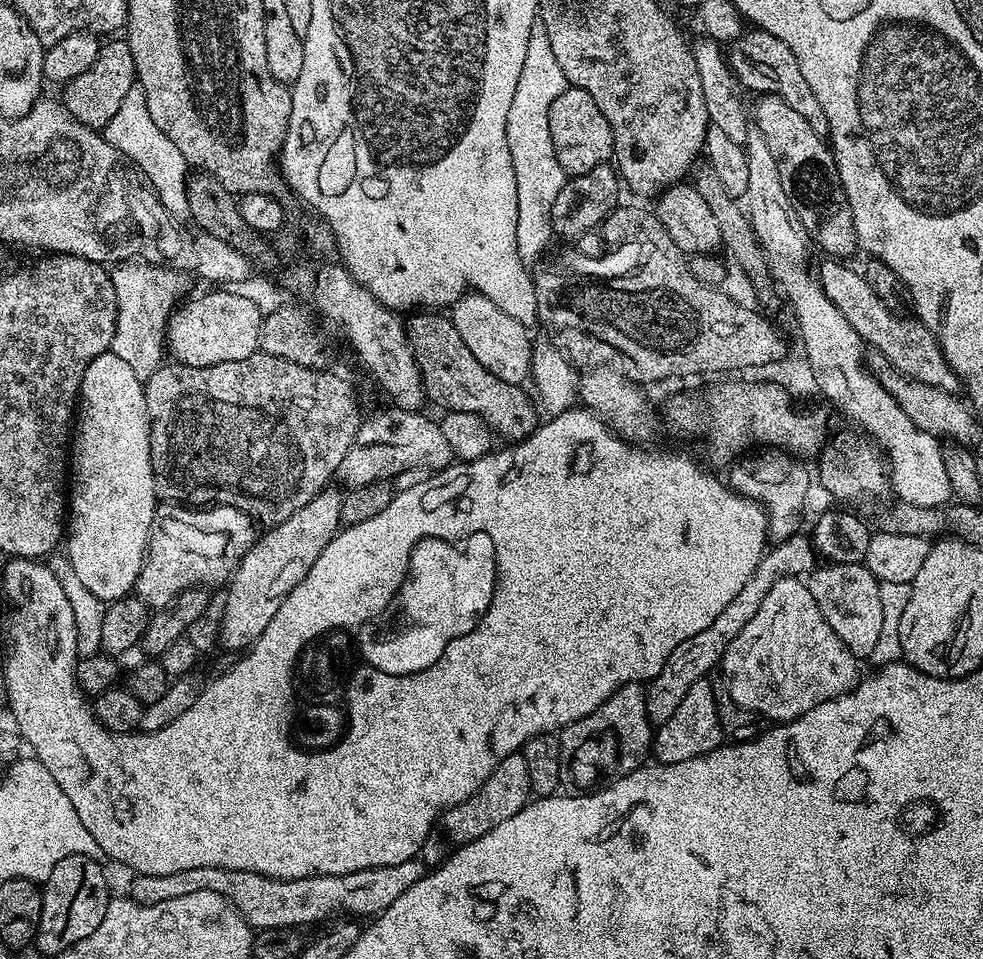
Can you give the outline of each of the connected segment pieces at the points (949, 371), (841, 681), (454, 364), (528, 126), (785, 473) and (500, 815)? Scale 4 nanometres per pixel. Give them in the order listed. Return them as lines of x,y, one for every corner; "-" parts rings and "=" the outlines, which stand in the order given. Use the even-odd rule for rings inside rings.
832,258
829,264
818,272
818,280
824,289
824,295
834,302
834,306
846,318
850,326
860,335
861,340
869,349
875,350
904,376
912,380
922,382
926,386
934,386
943,392
959,393
962,381
957,376
940,349
940,343
926,330
926,326
920,320
907,314
897,314
885,306
881,298
866,282
866,278
856,269
847,268
847,263
=
784,576
778,582
774,582
774,586
770,586
766,598
762,598
762,606
758,606
758,614
754,614
754,618
750,618
750,622
746,622
746,626
742,626
740,633
730,642
722,661
722,675
730,690
730,698
734,698
734,702
738,702
738,706
756,712
768,722
787,722
797,720
802,714
806,714
806,710
814,710
814,706
838,698
856,687
858,683
856,664
858,664
857,657
852,656
850,650
846,650
842,638
838,638
838,634
834,634
830,622
826,622
826,618
822,618
822,610
818,610
818,602
814,602
814,594
810,594
807,583
794,576
=
416,310
409,316
412,317
406,320
408,345
429,401
433,400
440,410
478,414
504,442
524,440
537,428
538,408
533,397
528,397
521,385
502,382
502,378
490,374
490,370
470,354
470,346
462,342
462,334
458,334
447,315
436,310
=
538,22
530,34
526,62
522,62
522,74
518,78
518,90
514,90
514,102
510,102
510,114
506,114
506,142
510,146
518,186
518,254
525,262
538,259
544,247
554,240
550,210
566,177
562,166
558,166
554,142
550,138
550,106
554,106
554,98
569,87
562,66
558,66
554,58
554,50
550,50
546,30
=
768,446
763,450
753,451
747,458
737,459
727,469
728,487
746,498
757,500
767,512
769,541
788,540
801,531
800,515
804,512
804,499
807,498
808,487
814,484
814,480
813,477
812,480
808,477
807,470
800,464
803,463
784,449
=
512,752
502,758
498,766
494,766
490,778
486,778
479,790
470,798
466,798
466,802
455,804
453,808
447,808
442,813
444,832
452,846
474,842
482,838
482,834
494,830
494,826
506,822
506,818
514,818
518,810
528,805
531,796
530,770
526,766
526,758
520,752

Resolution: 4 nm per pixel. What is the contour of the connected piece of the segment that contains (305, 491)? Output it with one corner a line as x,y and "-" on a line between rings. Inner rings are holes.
257,350
250,358
242,358
238,362
218,362
214,366
186,366
175,362
164,362
154,370
148,380
143,381
146,394
146,410
152,419
150,426
150,458
154,470
156,494
164,502
192,502
196,492
204,492
205,501
216,504
228,504
232,508
240,508
252,517
253,521
264,523
264,526
281,524
294,510
302,510
306,502
310,502
323,488
333,483
334,477
342,466
342,458
350,450
354,442
354,434
358,434
362,423
360,408
356,405
356,396
352,388
340,376
329,370
298,366
298,362
286,362
286,358
274,358
274,354
266,354
-
200,420
212,423
212,432
200,425

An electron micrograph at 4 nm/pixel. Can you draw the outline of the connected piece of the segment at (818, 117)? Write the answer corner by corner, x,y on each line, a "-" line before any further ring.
759,30
745,31
738,41
740,52
752,64
735,65
734,73
737,81
744,84
752,91
752,94
767,94
782,98
790,110
797,114
802,114
806,122
810,122
810,127
820,135
821,138
828,135
828,123
826,114
822,114
822,106
818,106
818,98
814,98
814,90
810,90
810,85
806,82
806,77
802,74
802,66
798,66
798,58
794,58
794,53
782,38
774,38
774,34

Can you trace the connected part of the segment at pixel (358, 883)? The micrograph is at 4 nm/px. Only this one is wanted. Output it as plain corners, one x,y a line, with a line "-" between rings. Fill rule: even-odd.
423,859
398,862
394,866
374,866
366,870
358,870
350,874
334,874
333,876
307,876
306,878
290,878
275,880
250,870
226,870
214,866
198,866
190,870
182,870
178,874
165,876
135,877
132,884
131,899
143,904
166,902
170,898
182,898
182,894
198,894
198,890
210,890
222,898
226,898
240,912
240,917
253,930
261,928
294,928
300,924
312,924
324,920
335,912
353,912
356,916
375,918
385,912
394,898
402,898
414,882
426,875

